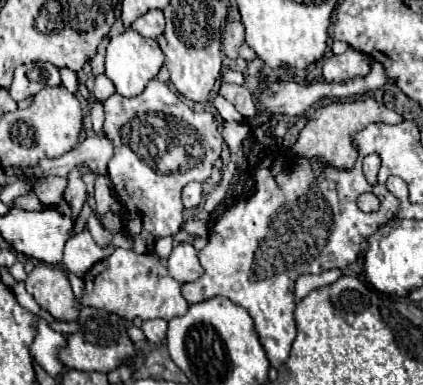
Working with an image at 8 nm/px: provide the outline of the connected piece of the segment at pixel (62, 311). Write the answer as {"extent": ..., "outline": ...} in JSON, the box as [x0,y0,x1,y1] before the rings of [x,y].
{"extent":[26,263,78,321],"outline":[[[40,263],[28,273],[26,291],[36,299],[36,303],[48,311],[58,321],[76,321],[78,305],[70,287],[66,273],[60,267]]]}

